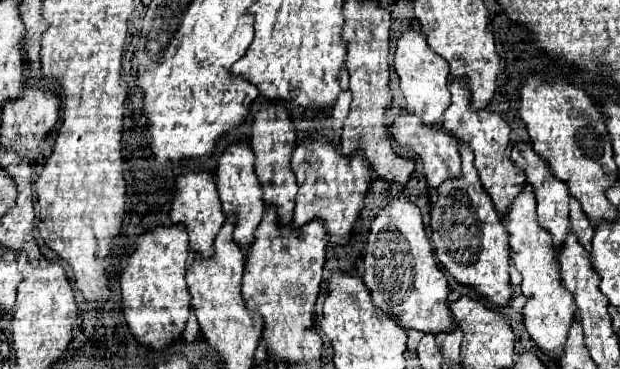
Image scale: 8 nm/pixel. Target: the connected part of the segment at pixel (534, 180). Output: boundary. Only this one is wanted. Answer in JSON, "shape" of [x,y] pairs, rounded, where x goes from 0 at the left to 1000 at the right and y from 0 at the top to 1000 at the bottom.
{"shape":[[[835,390],[826,401],[826,417],[823,417],[826,439],[832,439],[832,461],[848,461],[848,493],[858,504],[861,515],[861,531],[865,531],[865,569],[868,569],[868,607],[890,634],[890,650],[894,650],[894,672],[897,683],[903,683],[903,672],[910,667],[916,634],[919,634],[919,585],[916,585],[916,542],[919,542],[919,526],[916,526],[916,504],[894,482],[887,472],[887,455],[881,450],[881,439],[858,407],[855,390]]]}

